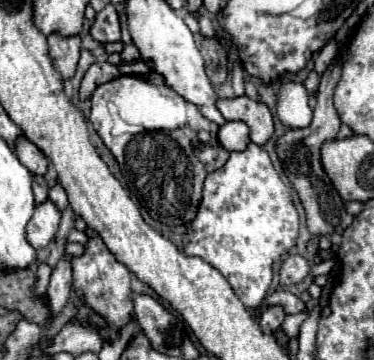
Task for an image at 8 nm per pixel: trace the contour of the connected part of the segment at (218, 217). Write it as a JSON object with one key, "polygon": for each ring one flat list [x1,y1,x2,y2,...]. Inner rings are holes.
{"polygon":[[248,142,246,150,230,152,228,162,206,176,198,214,184,234,184,254,200,256,204,262,214,266,230,282,234,294,240,298,246,310,254,310,264,300,270,288,272,264,278,262,282,254,286,254,290,248,296,246,298,224,300,220,290,190,274,170,268,152,254,142]]}

